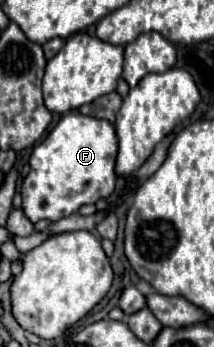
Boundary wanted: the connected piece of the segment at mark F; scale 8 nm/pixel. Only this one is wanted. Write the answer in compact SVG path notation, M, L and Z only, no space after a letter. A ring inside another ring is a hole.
M80 113L64 115L30 155L30 173L20 189L24 215L32 223L40 219L60 221L86 203L108 199L116 187L116 151L118 139L112 123Z

